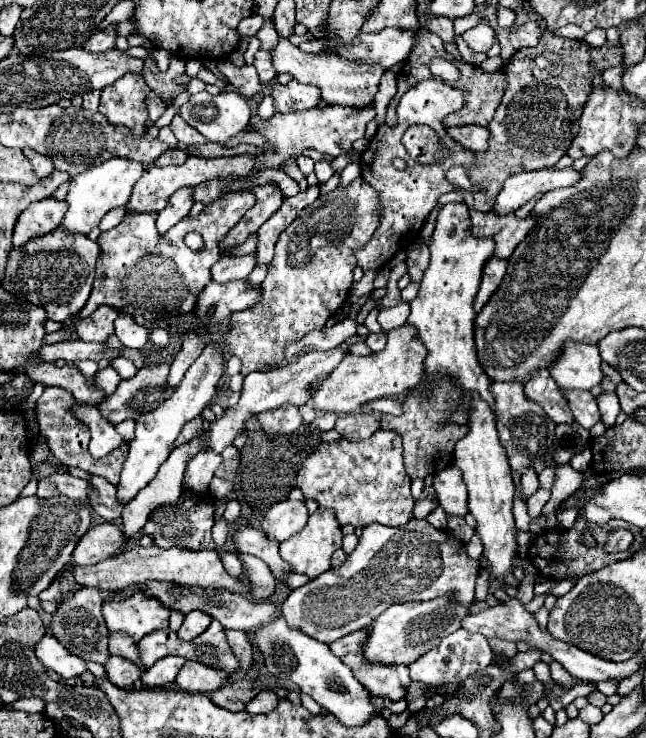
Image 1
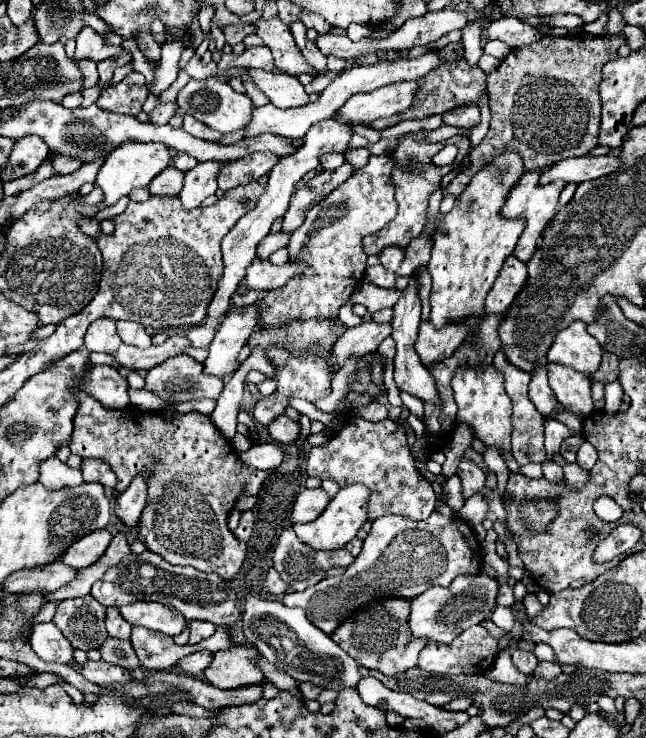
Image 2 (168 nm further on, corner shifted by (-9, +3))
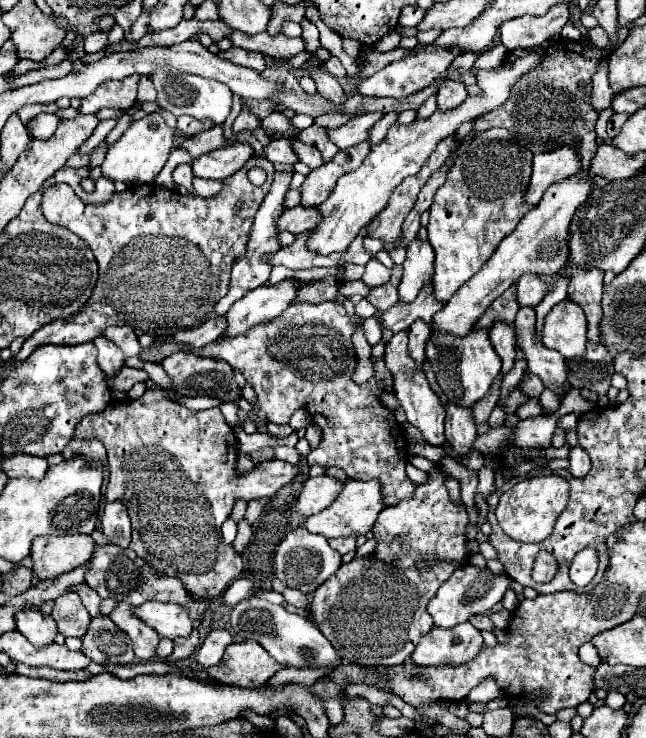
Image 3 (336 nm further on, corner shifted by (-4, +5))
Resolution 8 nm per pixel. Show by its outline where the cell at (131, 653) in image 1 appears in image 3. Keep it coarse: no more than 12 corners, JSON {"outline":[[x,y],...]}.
{"outline":[[78,585],[76,593],[92,617],[102,615],[102,599],[88,585]]}

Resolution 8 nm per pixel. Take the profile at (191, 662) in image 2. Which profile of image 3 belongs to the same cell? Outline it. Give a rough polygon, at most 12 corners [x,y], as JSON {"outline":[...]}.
{"outline":[[212,631],[196,653],[204,669],[220,663],[228,631]]}

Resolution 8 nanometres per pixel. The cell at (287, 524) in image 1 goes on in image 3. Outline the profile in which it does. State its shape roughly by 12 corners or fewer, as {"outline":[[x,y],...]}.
{"outline":[[326,475],[306,479],[296,499],[296,513],[326,509],[342,483]]}

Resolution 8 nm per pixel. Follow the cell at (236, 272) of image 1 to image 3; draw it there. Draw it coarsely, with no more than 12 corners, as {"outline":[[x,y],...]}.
{"outline":[[314,207],[282,213],[276,227],[300,235],[314,227],[320,215]]}

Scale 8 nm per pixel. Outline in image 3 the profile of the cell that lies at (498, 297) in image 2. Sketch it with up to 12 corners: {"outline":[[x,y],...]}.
{"outline":[[532,273],[514,283],[516,301],[536,307],[548,291]]}

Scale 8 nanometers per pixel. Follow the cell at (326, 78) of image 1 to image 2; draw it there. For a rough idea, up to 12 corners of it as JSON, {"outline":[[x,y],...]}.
{"outline":[[279,19],[255,23],[255,35],[271,49],[281,73],[313,73]]}

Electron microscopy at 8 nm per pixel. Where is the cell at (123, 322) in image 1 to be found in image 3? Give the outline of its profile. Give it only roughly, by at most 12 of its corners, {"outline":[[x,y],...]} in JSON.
{"outline":[[112,325],[104,335],[126,357],[140,353],[132,327]]}

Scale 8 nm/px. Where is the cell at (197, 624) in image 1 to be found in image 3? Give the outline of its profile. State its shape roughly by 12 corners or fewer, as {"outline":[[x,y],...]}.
{"outline":[[198,629],[174,639],[172,659],[186,659],[198,645]]}

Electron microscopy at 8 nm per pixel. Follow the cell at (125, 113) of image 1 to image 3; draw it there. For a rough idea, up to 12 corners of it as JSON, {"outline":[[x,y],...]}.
{"outline":[[140,75],[106,81],[82,99],[80,113],[130,109]]}

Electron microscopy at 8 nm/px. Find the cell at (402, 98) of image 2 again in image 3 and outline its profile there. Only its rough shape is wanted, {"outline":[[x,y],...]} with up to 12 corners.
{"outline":[[434,47],[390,63],[356,87],[404,99],[428,87],[460,49]]}

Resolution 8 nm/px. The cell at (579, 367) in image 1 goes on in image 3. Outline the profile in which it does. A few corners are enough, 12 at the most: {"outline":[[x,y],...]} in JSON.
{"outline":[[570,299],[546,315],[542,343],[566,359],[586,351],[586,317]]}

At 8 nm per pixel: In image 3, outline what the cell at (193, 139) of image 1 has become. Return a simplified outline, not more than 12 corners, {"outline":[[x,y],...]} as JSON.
{"outline":[[178,117],[178,131],[184,137],[214,127],[212,121]]}

